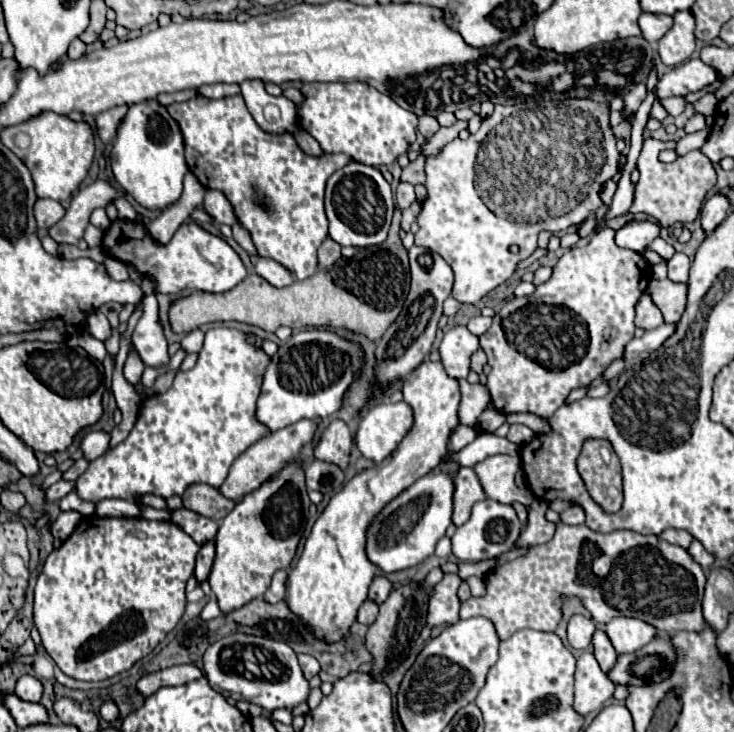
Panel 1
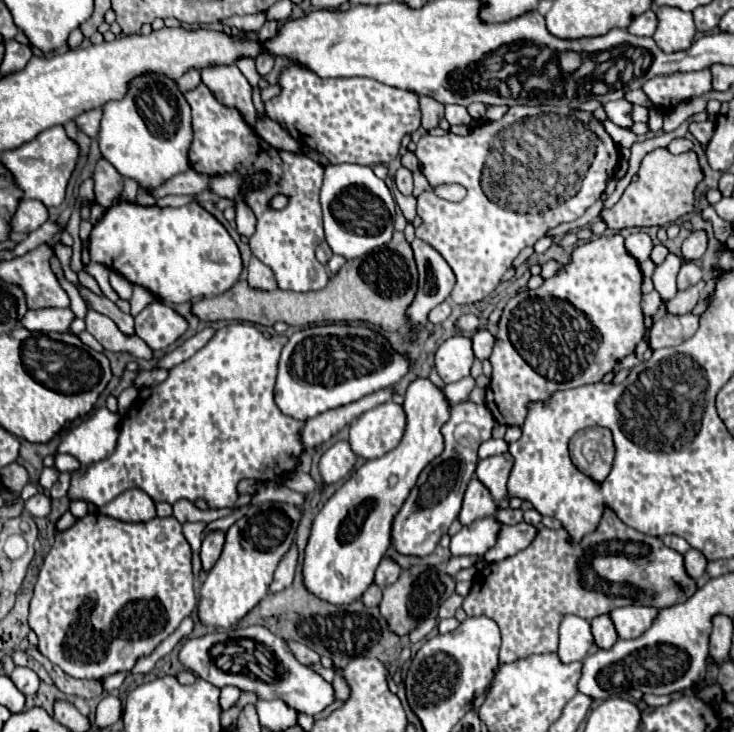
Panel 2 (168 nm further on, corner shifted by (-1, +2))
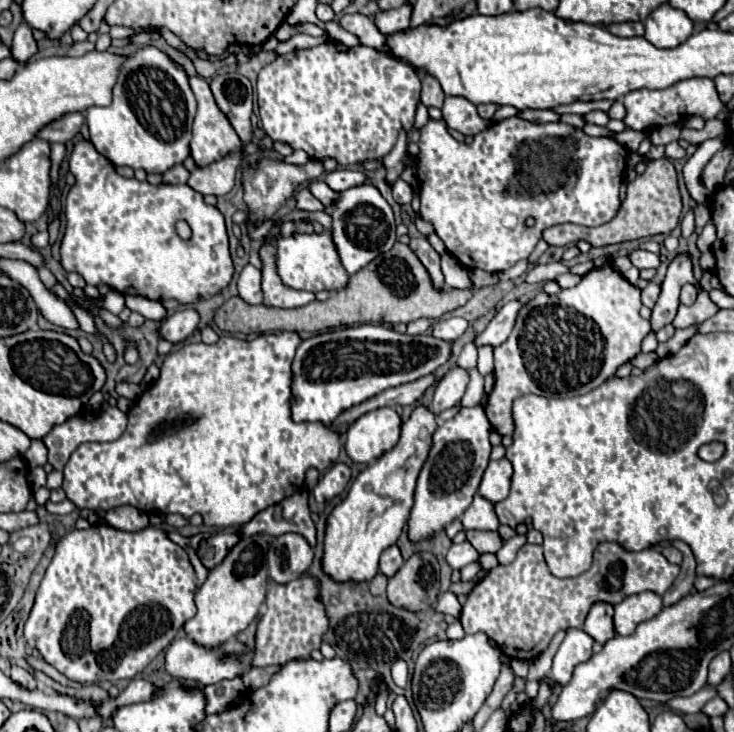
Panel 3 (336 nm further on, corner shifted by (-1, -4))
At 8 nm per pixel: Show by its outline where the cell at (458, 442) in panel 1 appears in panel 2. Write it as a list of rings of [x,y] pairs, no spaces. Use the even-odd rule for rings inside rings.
[[[464,402],[452,408],[450,420],[442,426],[444,434],[444,452],[422,470],[416,486],[412,488],[410,496],[402,504],[400,512],[394,516],[392,522],[392,540],[396,552],[404,556],[428,556],[438,546],[440,538],[448,532],[450,524],[456,520],[466,484],[470,482],[476,464],[478,464],[478,446],[492,436],[494,416],[484,404]]]

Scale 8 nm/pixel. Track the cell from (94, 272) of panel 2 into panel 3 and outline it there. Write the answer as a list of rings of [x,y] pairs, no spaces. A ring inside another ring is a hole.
[[[110,290],[110,292],[104,296],[104,300],[96,301],[94,304],[101,308],[106,308],[106,310],[110,310],[110,312],[114,312],[114,314],[120,314],[120,312],[124,310],[124,306],[126,306],[124,296],[118,294],[118,292],[114,292],[114,290]]]

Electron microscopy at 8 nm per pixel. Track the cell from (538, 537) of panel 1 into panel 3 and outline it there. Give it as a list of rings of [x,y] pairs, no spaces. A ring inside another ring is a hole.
[[[468,530],[466,532],[468,542],[478,550],[478,552],[498,552],[502,548],[502,538],[498,532],[482,532],[482,530]]]

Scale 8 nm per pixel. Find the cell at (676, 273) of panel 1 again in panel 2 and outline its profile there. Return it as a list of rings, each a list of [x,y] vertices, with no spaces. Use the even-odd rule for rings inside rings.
[[[682,262],[682,268],[678,272],[678,290],[684,290],[692,284],[698,284],[702,280],[702,270],[694,262]]]

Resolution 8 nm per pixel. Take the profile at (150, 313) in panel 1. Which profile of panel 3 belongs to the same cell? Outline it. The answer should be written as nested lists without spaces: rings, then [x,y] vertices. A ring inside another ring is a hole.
[[[184,308],[180,312],[174,312],[162,326],[160,326],[160,334],[178,344],[182,340],[186,340],[196,328],[198,328],[198,322],[200,322],[200,316],[194,308]]]

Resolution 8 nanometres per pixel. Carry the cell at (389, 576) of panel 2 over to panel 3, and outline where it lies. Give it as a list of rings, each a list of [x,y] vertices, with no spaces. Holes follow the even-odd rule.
[[[396,544],[388,546],[382,556],[380,556],[380,572],[386,576],[394,576],[394,572],[398,572],[398,568],[404,564],[400,548]]]

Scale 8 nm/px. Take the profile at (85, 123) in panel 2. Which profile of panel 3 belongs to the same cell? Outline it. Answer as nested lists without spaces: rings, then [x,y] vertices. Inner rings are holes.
[[[72,112],[64,114],[62,118],[46,124],[42,130],[38,130],[36,138],[42,138],[46,142],[70,142],[78,132],[84,122],[84,114]]]

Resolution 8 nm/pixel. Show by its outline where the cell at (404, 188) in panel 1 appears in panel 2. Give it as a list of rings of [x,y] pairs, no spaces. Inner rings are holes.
[[[404,166],[396,172],[396,188],[404,196],[410,196],[412,194],[412,172],[408,168],[404,168]]]

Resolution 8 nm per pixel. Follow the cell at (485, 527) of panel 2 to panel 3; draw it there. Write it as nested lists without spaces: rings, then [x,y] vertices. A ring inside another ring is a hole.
[[[466,540],[466,542],[462,542],[462,544],[452,544],[452,548],[448,550],[446,560],[448,560],[450,568],[460,570],[460,568],[464,568],[466,564],[474,562],[478,556],[480,556],[478,550],[474,550],[474,546]]]

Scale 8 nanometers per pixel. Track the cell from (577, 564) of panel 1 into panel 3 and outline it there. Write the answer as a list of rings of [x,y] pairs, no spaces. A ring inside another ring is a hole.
[[[602,542],[594,552],[594,564],[588,572],[576,578],[556,578],[546,568],[542,546],[524,544],[512,564],[492,568],[472,588],[462,606],[460,622],[466,634],[484,632],[490,636],[508,658],[532,660],[548,648],[558,630],[582,628],[594,602],[618,604],[626,596],[644,590],[662,596],[672,586],[678,572],[680,566],[670,564],[656,548],[626,552],[614,542]]]

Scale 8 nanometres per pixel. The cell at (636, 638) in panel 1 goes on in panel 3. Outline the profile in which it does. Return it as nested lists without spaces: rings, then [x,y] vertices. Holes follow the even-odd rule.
[[[650,590],[626,596],[620,604],[614,606],[614,628],[618,634],[628,636],[642,620],[650,620],[662,610],[662,598]]]

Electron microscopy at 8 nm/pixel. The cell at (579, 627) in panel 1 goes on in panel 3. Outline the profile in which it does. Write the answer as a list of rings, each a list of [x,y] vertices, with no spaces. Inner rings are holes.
[[[568,628],[564,642],[560,644],[556,656],[554,656],[554,664],[552,664],[552,678],[566,686],[572,678],[572,672],[578,664],[590,660],[592,656],[592,644],[594,640],[578,628]]]

